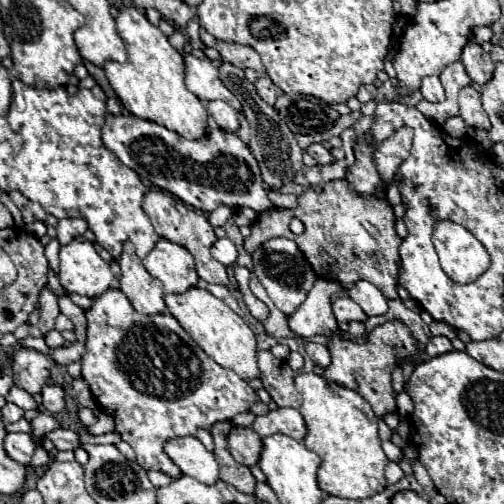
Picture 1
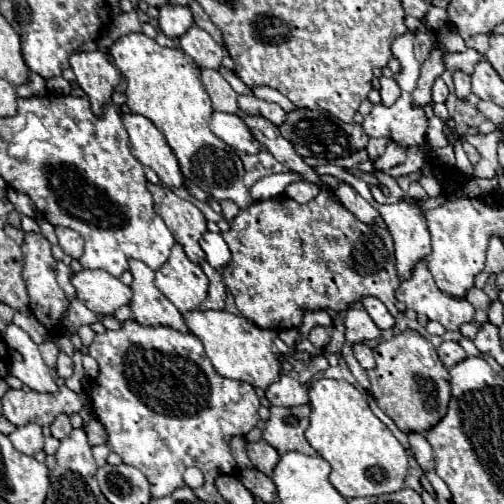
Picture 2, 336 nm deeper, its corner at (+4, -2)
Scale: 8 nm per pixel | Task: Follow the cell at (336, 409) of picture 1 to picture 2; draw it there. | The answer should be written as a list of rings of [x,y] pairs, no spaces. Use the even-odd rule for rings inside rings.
[[[320,378],[310,384],[310,426],[306,440],[332,466],[330,484],[344,498],[380,496],[404,488],[408,458],[404,446],[370,410],[364,394],[344,380]]]

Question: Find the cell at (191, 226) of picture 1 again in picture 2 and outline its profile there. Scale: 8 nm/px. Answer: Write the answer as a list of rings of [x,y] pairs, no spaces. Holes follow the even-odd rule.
[[[148,184],[148,192],[154,198],[154,210],[164,220],[174,240],[184,246],[186,256],[200,264],[206,256],[200,248],[200,238],[206,232],[204,214],[188,200],[178,198],[170,188]]]

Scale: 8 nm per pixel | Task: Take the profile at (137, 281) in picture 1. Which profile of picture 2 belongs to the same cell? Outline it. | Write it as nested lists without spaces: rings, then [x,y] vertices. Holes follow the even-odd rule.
[[[130,258],[128,264],[134,276],[130,284],[130,310],[134,318],[146,326],[170,326],[178,332],[188,332],[178,308],[168,298],[164,298],[162,292],[154,286],[154,270],[134,258]]]

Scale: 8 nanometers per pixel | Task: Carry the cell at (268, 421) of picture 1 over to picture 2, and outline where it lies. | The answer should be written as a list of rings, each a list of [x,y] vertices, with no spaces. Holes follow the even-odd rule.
[[[308,404],[296,406],[296,408],[270,408],[270,420],[266,422],[266,428],[262,432],[262,438],[274,446],[280,454],[298,450],[310,456],[316,456],[316,450],[306,442],[304,432],[308,428],[310,408]]]

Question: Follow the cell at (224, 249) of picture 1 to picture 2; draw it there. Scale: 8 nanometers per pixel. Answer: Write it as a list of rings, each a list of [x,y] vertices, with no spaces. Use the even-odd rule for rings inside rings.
[[[206,232],[200,240],[200,246],[206,254],[206,260],[210,266],[214,266],[216,270],[224,268],[228,262],[230,262],[230,250],[228,250],[228,244],[224,242],[222,234],[212,234],[212,232]]]

